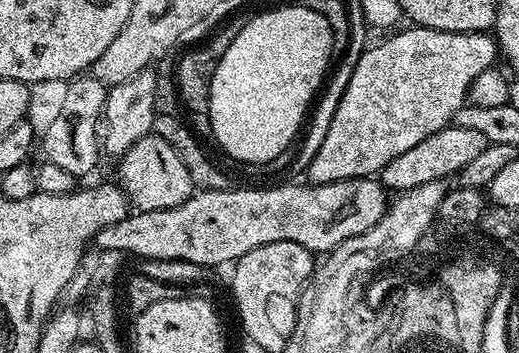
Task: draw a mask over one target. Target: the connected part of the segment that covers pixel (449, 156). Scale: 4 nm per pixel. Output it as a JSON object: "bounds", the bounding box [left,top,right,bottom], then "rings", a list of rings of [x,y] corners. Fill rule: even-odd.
{"bounds":[381,125,487,193],"rings":[[[448,125],[425,137],[425,141],[417,141],[413,149],[405,149],[405,153],[393,157],[393,161],[389,161],[389,165],[383,167],[381,182],[388,192],[400,193],[415,189],[417,185],[428,184],[429,181],[450,180],[458,176],[459,171],[465,169],[465,165],[469,165],[469,161],[474,161],[487,145],[487,139],[482,133],[477,133],[477,129]]]}

